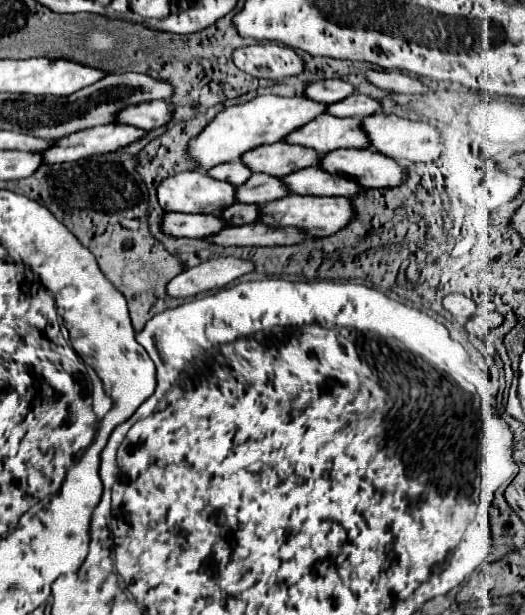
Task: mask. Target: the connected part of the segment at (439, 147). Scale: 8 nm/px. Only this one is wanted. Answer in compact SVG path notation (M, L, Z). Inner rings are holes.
M375 114L367 116L363 120L363 128L371 136L371 146L379 150L381 154L395 158L395 160L411 160L411 162L435 162L443 154L443 138L439 130L427 122L415 122L407 118L399 118L395 114ZM407 148L413 148L413 154L407 152Z

